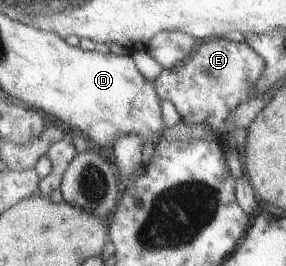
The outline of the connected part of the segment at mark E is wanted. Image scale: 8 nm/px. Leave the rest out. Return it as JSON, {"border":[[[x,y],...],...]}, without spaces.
{"border":[[[210,38],[198,44],[196,52],[184,62],[183,66],[175,71],[163,71],[155,79],[154,84],[161,99],[171,101],[177,107],[177,111],[181,112],[183,120],[187,123],[207,125],[213,129],[213,133],[221,140],[222,144],[229,145],[230,143],[236,146],[244,144],[246,129],[237,129],[237,127],[227,129],[227,125],[223,121],[229,117],[229,113],[241,101],[253,98],[253,93],[256,92],[256,82],[260,79],[263,71],[264,59],[245,42],[232,42],[225,38]]]}

